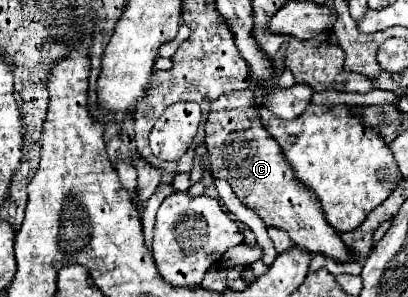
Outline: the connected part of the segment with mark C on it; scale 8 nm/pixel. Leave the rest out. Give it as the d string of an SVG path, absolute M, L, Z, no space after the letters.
M251 90L221 96L211 104L205 124L205 144L211 154L213 176L227 178L237 198L247 208L251 208L267 226L285 230L301 250L319 252L337 262L349 262L351 250L343 244L339 232L323 220L323 210L319 208L315 194L295 178L279 144L263 128L255 104L255 94Z

